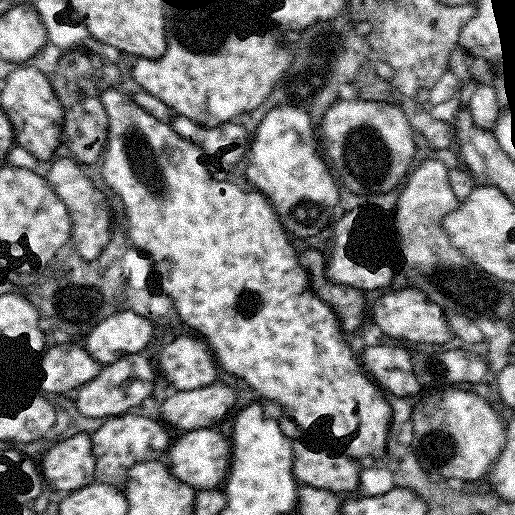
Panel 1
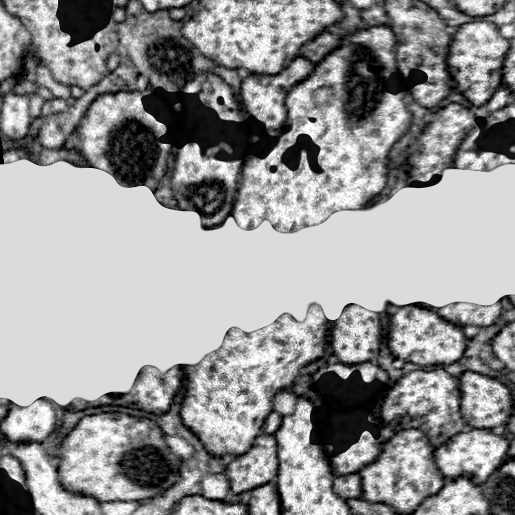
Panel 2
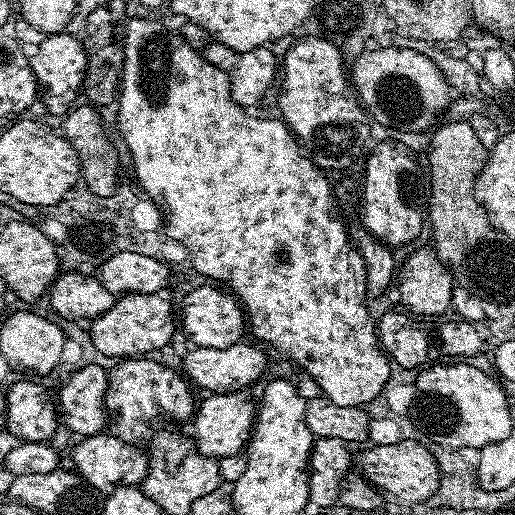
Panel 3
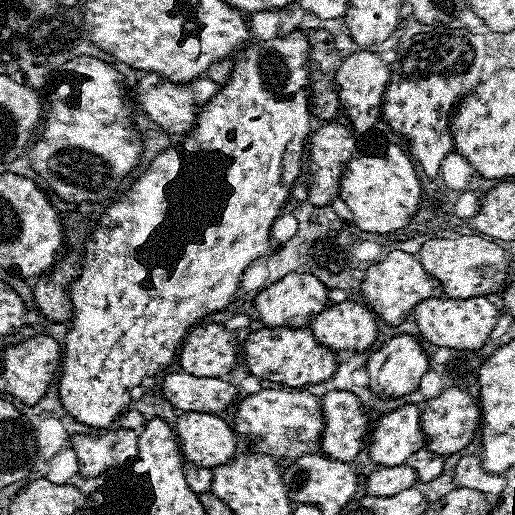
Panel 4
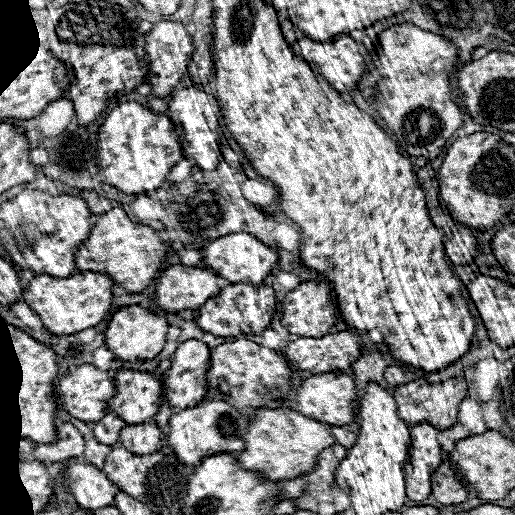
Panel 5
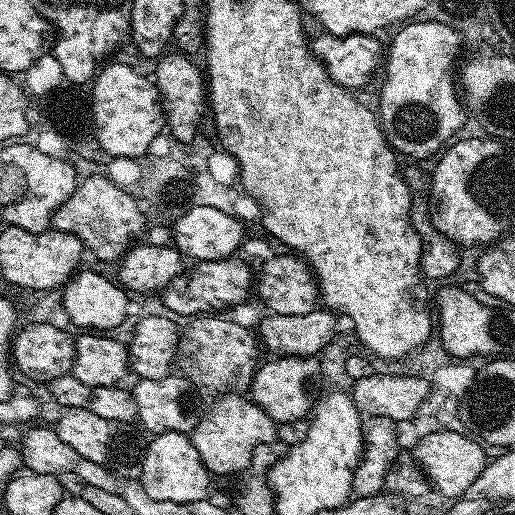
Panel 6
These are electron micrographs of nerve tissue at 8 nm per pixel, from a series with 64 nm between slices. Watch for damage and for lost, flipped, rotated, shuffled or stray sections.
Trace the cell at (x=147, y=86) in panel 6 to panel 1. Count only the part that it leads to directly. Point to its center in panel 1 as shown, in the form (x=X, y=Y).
(x=21, y=222)

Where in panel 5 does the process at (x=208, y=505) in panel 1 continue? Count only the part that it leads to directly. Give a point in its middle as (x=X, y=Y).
(x=345, y=436)

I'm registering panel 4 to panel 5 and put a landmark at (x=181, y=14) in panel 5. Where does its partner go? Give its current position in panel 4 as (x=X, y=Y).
(x=348, y=49)

